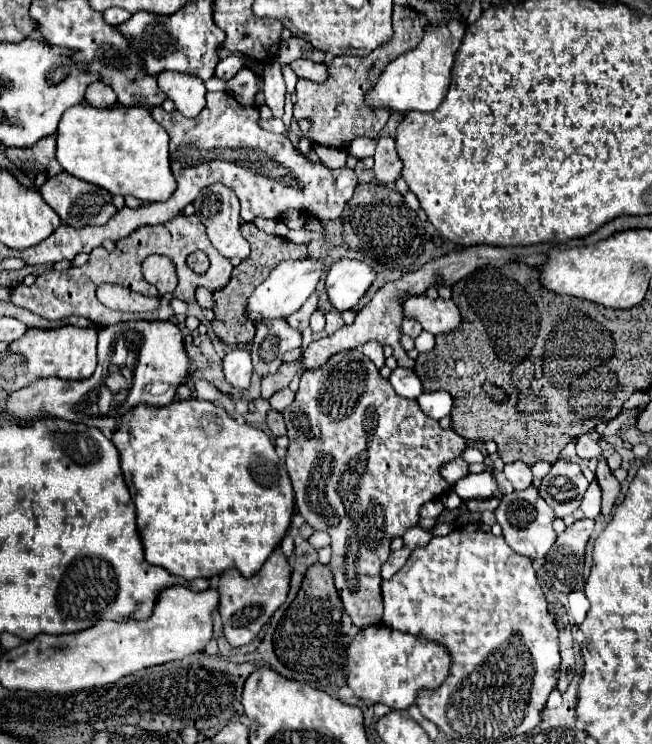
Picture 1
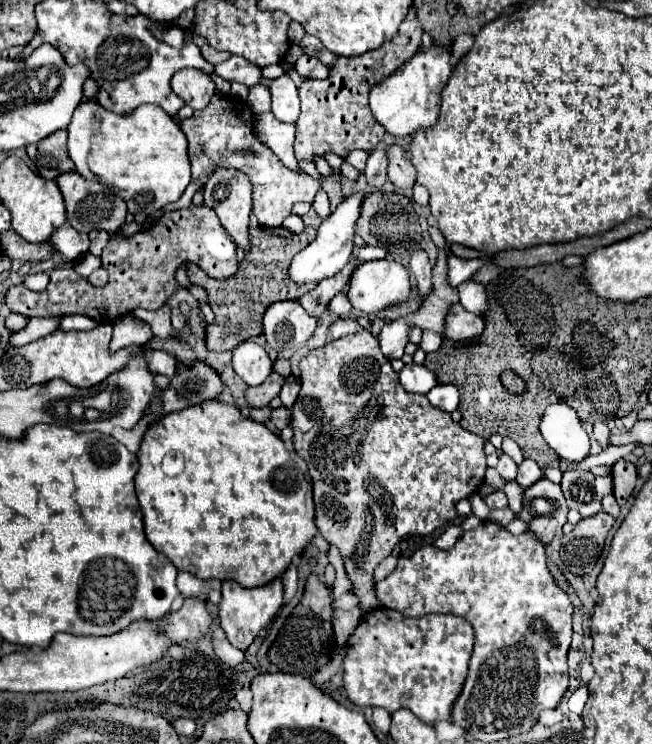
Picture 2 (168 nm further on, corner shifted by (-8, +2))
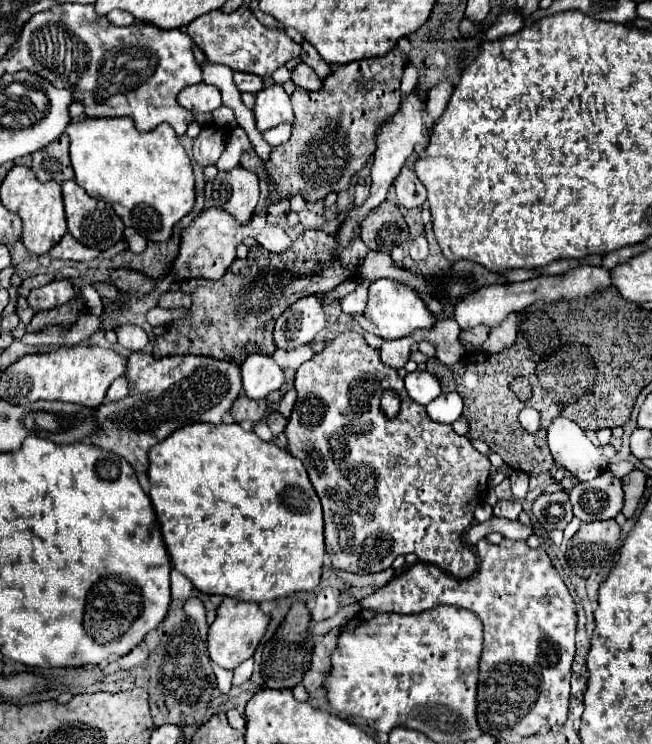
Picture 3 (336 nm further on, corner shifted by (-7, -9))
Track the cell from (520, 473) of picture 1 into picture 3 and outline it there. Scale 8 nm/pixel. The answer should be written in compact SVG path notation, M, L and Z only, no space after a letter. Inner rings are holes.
M511 471L509 479L511 479L513 497L515 499L523 499L527 495L527 491L529 491L529 477L523 471Z

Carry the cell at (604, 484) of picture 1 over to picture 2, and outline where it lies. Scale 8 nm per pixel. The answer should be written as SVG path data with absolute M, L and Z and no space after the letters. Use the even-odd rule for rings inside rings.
M618 460L612 466L612 480L614 480L614 498L618 502L618 506L624 506L630 498L630 494L634 492L636 486L636 466L628 460Z

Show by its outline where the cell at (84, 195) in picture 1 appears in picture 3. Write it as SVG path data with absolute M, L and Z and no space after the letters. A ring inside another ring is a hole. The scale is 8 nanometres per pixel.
M65 181L63 185L63 201L65 201L65 214L67 219L67 227L69 233L83 243L85 247L93 247L93 249L109 249L113 247L117 241L123 239L123 221L115 215L113 207L105 201L93 199L89 197L83 187L79 187L75 181Z

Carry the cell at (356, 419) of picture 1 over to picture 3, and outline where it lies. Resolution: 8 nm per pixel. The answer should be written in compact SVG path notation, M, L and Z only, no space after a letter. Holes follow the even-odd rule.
M347 331L343 335L339 335L331 345L327 345L321 353L315 353L313 359L305 361L295 377L295 391L297 391L297 401L295 401L295 409L289 417L289 423L285 427L285 435L289 439L289 453L295 455L297 459L303 461L303 465L307 467L309 479L321 499L323 505L323 515L325 515L325 545L327 545L327 553L331 555L331 561L335 563L335 567L339 569L339 559L357 559L357 561L369 561L363 569L359 569L361 575L365 573L379 573L391 567L391 563L395 561L397 555L407 555L407 553L415 553L421 561L431 563L431 565L439 565L443 571L465 579L471 577L477 569L477 555L475 549L471 545L463 543L463 535L469 529L469 525L473 523L473 511L477 507L479 501L483 501L485 493L487 493L487 477L489 477L489 459L487 455L479 453L473 449L471 441L467 437L461 437L453 431L451 425L443 425L443 423L435 423L429 419L427 411L423 405L415 403L405 387L403 387L403 379L399 377L399 373L393 367L383 365L383 361L379 359L379 351L369 347L367 341L363 339L363 335L355 333L355 331ZM385 389L393 389L399 393L401 397L401 411L397 415L397 419L385 419L383 411L381 411L381 393Z

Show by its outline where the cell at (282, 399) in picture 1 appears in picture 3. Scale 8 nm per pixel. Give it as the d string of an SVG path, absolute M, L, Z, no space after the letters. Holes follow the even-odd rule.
M289 389L289 391L283 395L283 399L281 399L281 403L279 403L279 413L281 413L285 419L291 415L291 409L293 409L293 405L295 405L295 399L297 399L297 393L295 393L293 389Z

